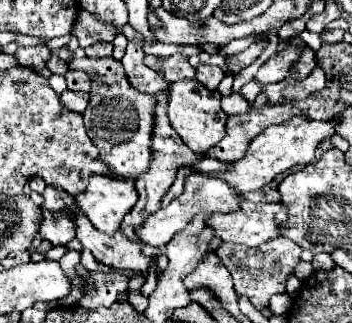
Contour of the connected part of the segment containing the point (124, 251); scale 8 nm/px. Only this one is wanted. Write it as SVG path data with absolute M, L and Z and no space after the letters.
M75 205L75 223L77 223L77 239L85 249L89 249L95 259L103 261L105 265L117 267L117 269L131 269L131 271L147 271L151 265L151 259L143 255L141 245L131 243L121 231L115 235L105 235L97 231L89 219L83 215L83 211Z

